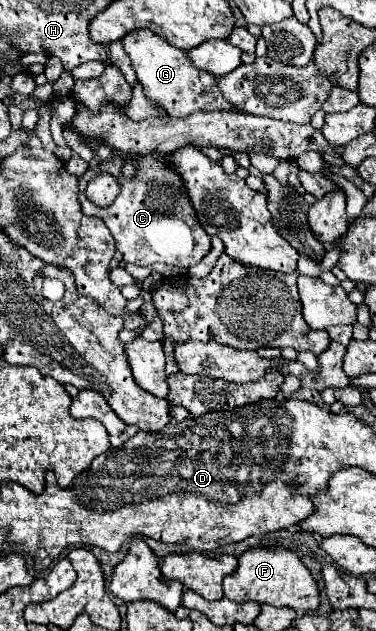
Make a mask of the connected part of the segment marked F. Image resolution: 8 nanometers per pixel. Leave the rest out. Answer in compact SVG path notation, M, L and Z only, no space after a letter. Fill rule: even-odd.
M249 549L239 557L239 567L233 575L227 575L223 581L223 593L235 603L269 603L275 607L291 607L297 611L317 611L319 607L319 589L309 569L301 559L287 549Z

